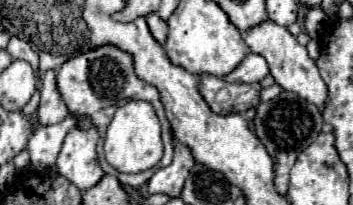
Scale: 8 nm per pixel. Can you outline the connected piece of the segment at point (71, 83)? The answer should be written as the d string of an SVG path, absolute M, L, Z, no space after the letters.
M106 44L106 46L98 46L94 50L88 50L84 54L78 54L70 60L66 60L58 72L56 72L56 80L58 80L58 92L64 96L66 104L68 104L68 110L72 114L78 114L78 116L86 116L88 120L82 120L78 126L82 128L90 128L94 126L100 135L100 140L97 144L98 160L100 160L100 166L106 174L112 174L120 180L122 186L132 186L132 188L138 188L142 186L144 182L150 180L150 176L154 174L154 168L152 170L146 170L146 172L138 172L138 174L120 174L118 170L114 170L106 158L104 158L103 141L106 133L106 128L110 124L114 116L114 112L118 110L118 104L122 102L128 102L130 98L136 98L138 100L146 100L154 106L160 122L162 122L162 140L164 140L164 156L160 160L160 164L156 168L164 168L172 162L172 154L174 154L174 144L172 144L172 130L170 130L170 122L164 114L164 106L160 102L160 92L156 86L140 80L136 74L134 74L134 60L132 60L132 54L112 46L112 44Z

